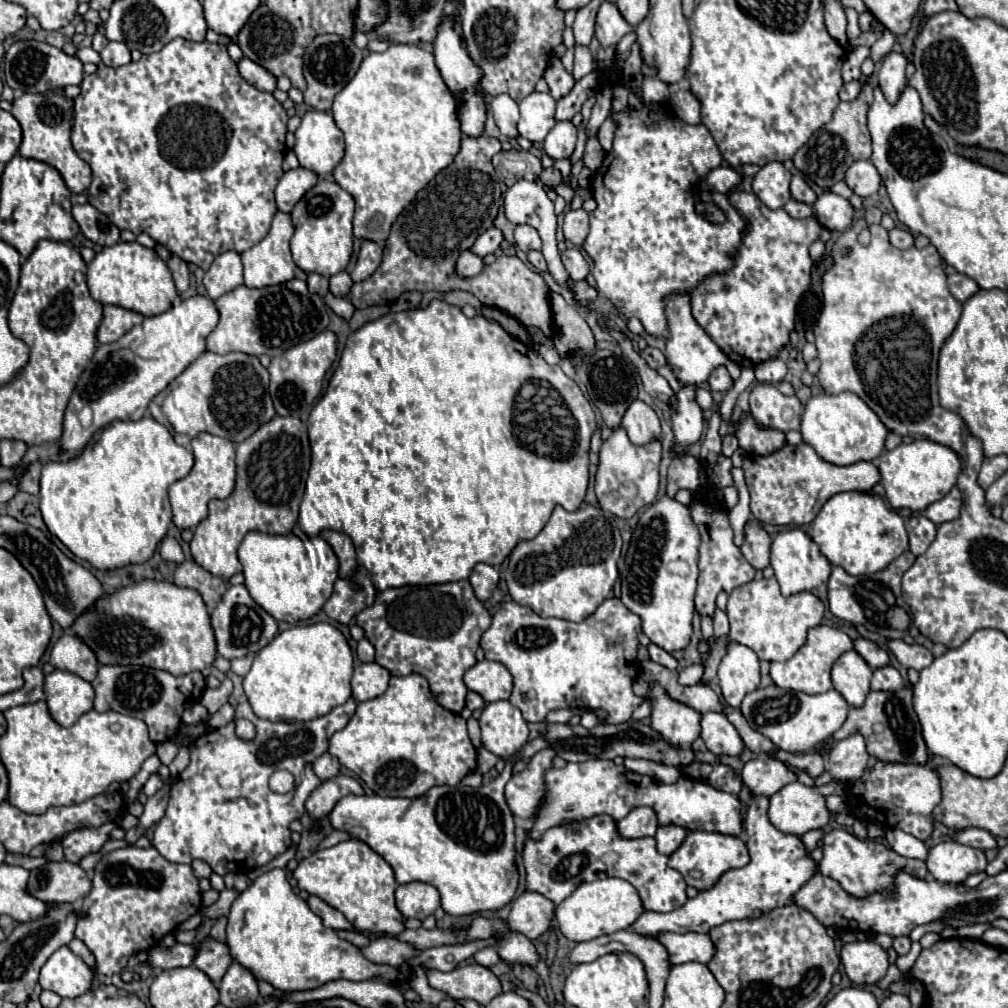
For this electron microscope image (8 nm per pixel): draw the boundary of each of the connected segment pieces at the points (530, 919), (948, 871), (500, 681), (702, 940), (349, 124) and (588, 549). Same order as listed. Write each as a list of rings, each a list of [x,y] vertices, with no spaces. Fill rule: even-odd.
[[[524,891],[510,909],[506,927],[528,939],[542,935],[554,921],[554,903],[536,891]]]
[[[956,841],[938,843],[930,849],[926,867],[934,879],[946,883],[960,883],[968,875],[984,871],[988,865],[982,849],[960,845]]]
[[[484,659],[466,671],[464,685],[478,693],[486,703],[492,703],[510,697],[512,675],[502,663]]]
[[[662,933],[658,935],[658,939],[668,949],[672,965],[680,965],[686,961],[708,963],[714,955],[714,945],[706,933],[704,935],[700,933],[688,933],[688,935]]]
[[[390,45],[386,51],[368,53],[362,59],[360,69],[336,95],[332,105],[334,123],[346,139],[346,155],[332,175],[336,183],[356,201],[354,237],[370,239],[382,245],[400,211],[416,197],[420,189],[428,185],[430,179],[436,177],[438,171],[454,161],[462,139],[458,107],[460,101],[444,83],[432,51],[416,45]]]
[[[586,505],[578,511],[566,511],[564,507],[556,507],[552,511],[550,521],[544,529],[530,541],[522,541],[516,545],[508,559],[508,567],[504,571],[504,579],[508,583],[510,597],[524,607],[530,607],[540,617],[560,617],[568,621],[584,621],[588,615],[596,611],[596,607],[608,597],[614,581],[618,579],[618,559],[620,559],[620,533],[616,527],[616,517],[600,507]]]

